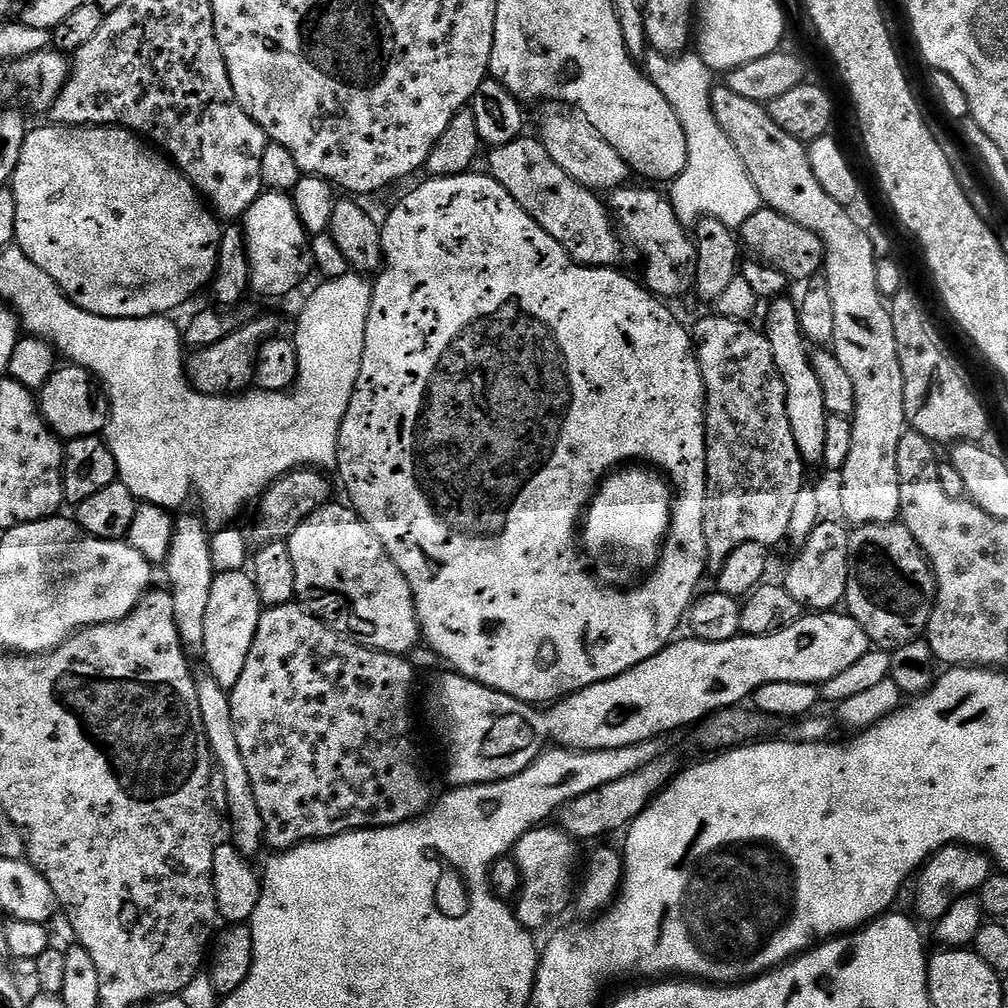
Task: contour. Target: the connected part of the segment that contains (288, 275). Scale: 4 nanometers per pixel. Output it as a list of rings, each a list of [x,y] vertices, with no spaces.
[[[263,191],[242,217],[248,251],[251,291],[260,296],[288,296],[308,275],[313,275],[312,241],[294,210],[288,192]]]

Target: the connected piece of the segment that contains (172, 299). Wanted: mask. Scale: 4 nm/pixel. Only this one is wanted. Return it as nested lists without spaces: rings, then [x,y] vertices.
[[[47,126],[48,128],[32,128],[28,133],[28,137],[22,142],[22,158],[18,158],[18,170],[14,170],[12,175],[11,190],[14,194],[14,202],[18,204],[18,218],[16,219],[16,238],[15,247],[20,248],[26,258],[30,258],[30,262],[34,262],[34,266],[38,266],[38,270],[46,270],[46,274],[50,274],[50,278],[60,287],[60,291],[77,304],[82,310],[86,310],[95,316],[102,318],[150,318],[151,316],[162,316],[172,314],[175,308],[180,308],[200,287],[207,285],[212,277],[216,274],[216,261],[220,259],[220,234],[222,224],[214,215],[213,209],[202,199],[199,192],[187,178],[183,172],[172,163],[171,159],[165,158],[155,147],[149,146],[135,132],[130,132],[126,128],[62,128],[59,126]]]

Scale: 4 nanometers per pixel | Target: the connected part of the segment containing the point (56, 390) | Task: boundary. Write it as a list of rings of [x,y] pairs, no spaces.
[[[73,363],[57,367],[50,374],[48,381],[38,389],[38,403],[40,417],[50,431],[64,442],[100,436],[108,425],[108,397],[104,395],[101,385],[91,372]]]

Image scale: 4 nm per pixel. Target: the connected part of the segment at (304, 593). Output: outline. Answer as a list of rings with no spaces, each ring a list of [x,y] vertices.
[[[329,502],[322,505],[288,537],[286,543],[290,558],[294,558],[296,600],[311,616],[316,616],[340,635],[351,638],[355,644],[373,648],[375,652],[404,656],[422,640],[412,591],[402,570],[398,570],[390,554],[386,554],[386,546],[382,546],[378,534],[370,530],[368,523],[356,513],[355,508],[344,504]]]

